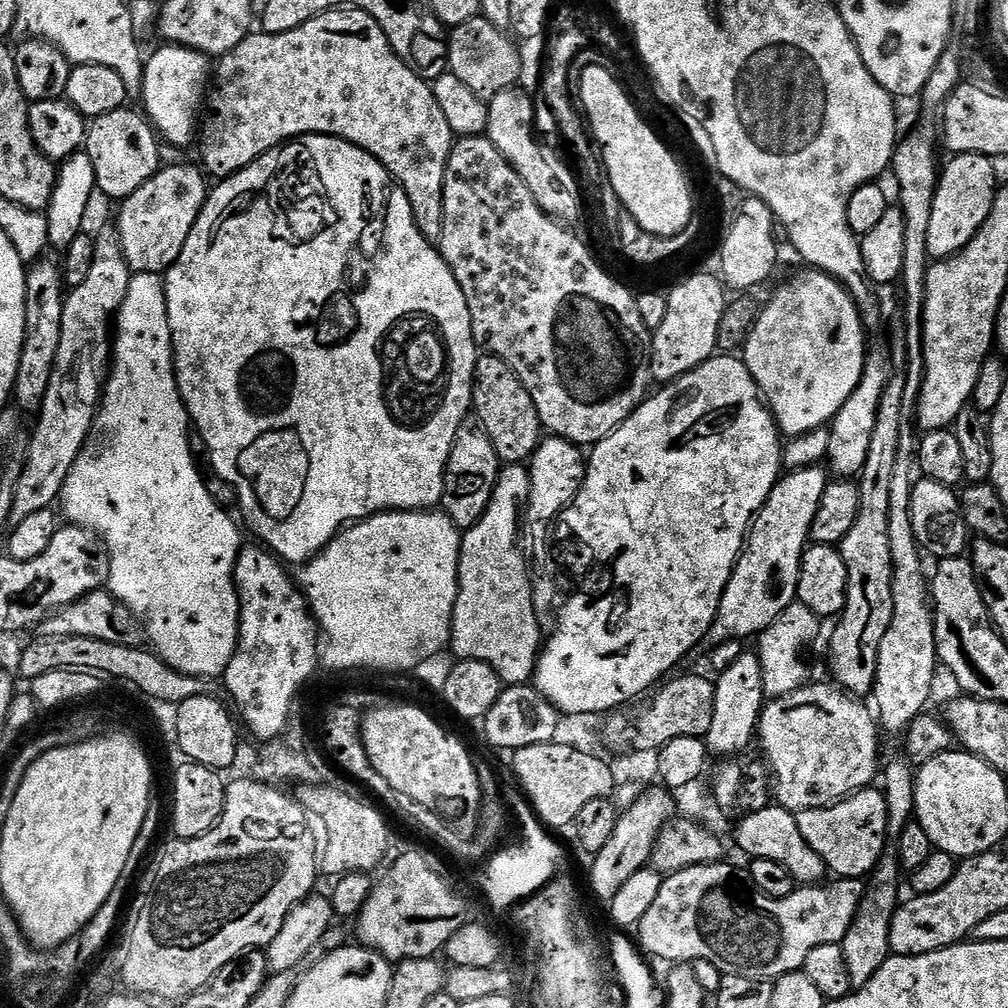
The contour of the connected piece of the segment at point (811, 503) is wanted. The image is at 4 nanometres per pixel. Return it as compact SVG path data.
M815 466L789 471L781 475L770 490L748 529L744 550L722 594L716 620L708 631L707 639L712 640L713 645L723 640L744 642L747 636L758 637L797 599L800 564L810 540L808 531L814 514L818 514L818 502L822 502L822 494L830 482L829 473L822 469Z

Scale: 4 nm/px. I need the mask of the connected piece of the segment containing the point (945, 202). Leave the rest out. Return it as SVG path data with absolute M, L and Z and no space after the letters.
M961 152L951 159L940 172L940 182L936 186L930 210L930 230L926 230L926 246L933 261L944 260L955 252L961 252L972 241L982 222L986 222L998 191L993 157Z

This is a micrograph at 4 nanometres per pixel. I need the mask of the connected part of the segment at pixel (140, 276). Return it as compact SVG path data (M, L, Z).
M138 272L133 275L128 283L126 296L119 312L114 317L114 339L112 341L112 363L110 375L104 385L102 403L99 405L94 421L95 435L100 435L94 443L88 442L80 451L72 469L66 474L66 482L60 491L59 507L64 507L64 516L69 525L77 528L87 528L96 533L104 541L105 549L110 553L108 558L108 578L106 588L117 600L132 612L134 617L141 621L144 619L144 628L148 631L147 643L151 651L160 659L167 662L171 668L179 672L185 672L191 676L203 676L205 678L220 678L228 667L230 658L236 649L236 639L240 629L240 596L236 593L236 559L240 557L242 543L240 544L241 525L227 516L225 509L210 498L210 490L206 490L204 478L198 462L192 456L188 445L190 421L188 408L184 399L180 396L178 382L176 381L176 363L172 357L172 335L170 334L170 322L166 310L166 294L164 293L163 279L155 272Z

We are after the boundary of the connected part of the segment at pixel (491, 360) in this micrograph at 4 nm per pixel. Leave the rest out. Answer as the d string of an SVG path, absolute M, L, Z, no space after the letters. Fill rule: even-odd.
M481 355L476 362L476 380L472 383L472 412L475 419L480 421L490 442L494 442L494 450L500 455L504 464L524 464L531 461L532 456L536 453L536 447L540 445L542 439L542 425L538 418L538 410L518 374L502 358Z

